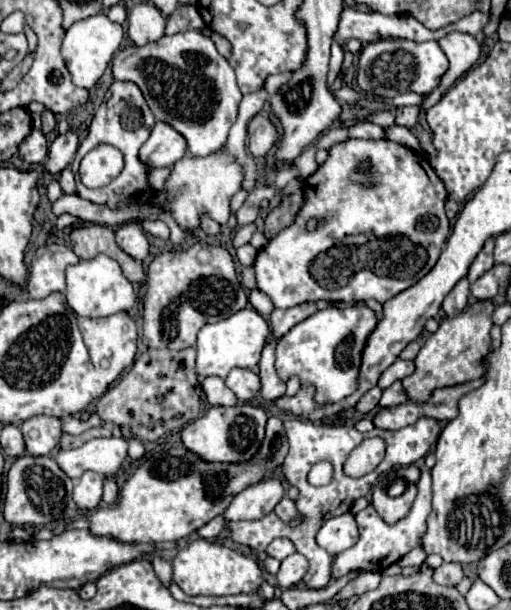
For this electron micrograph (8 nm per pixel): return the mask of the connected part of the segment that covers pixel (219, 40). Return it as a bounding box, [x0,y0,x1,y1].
[200,26,230,58]

